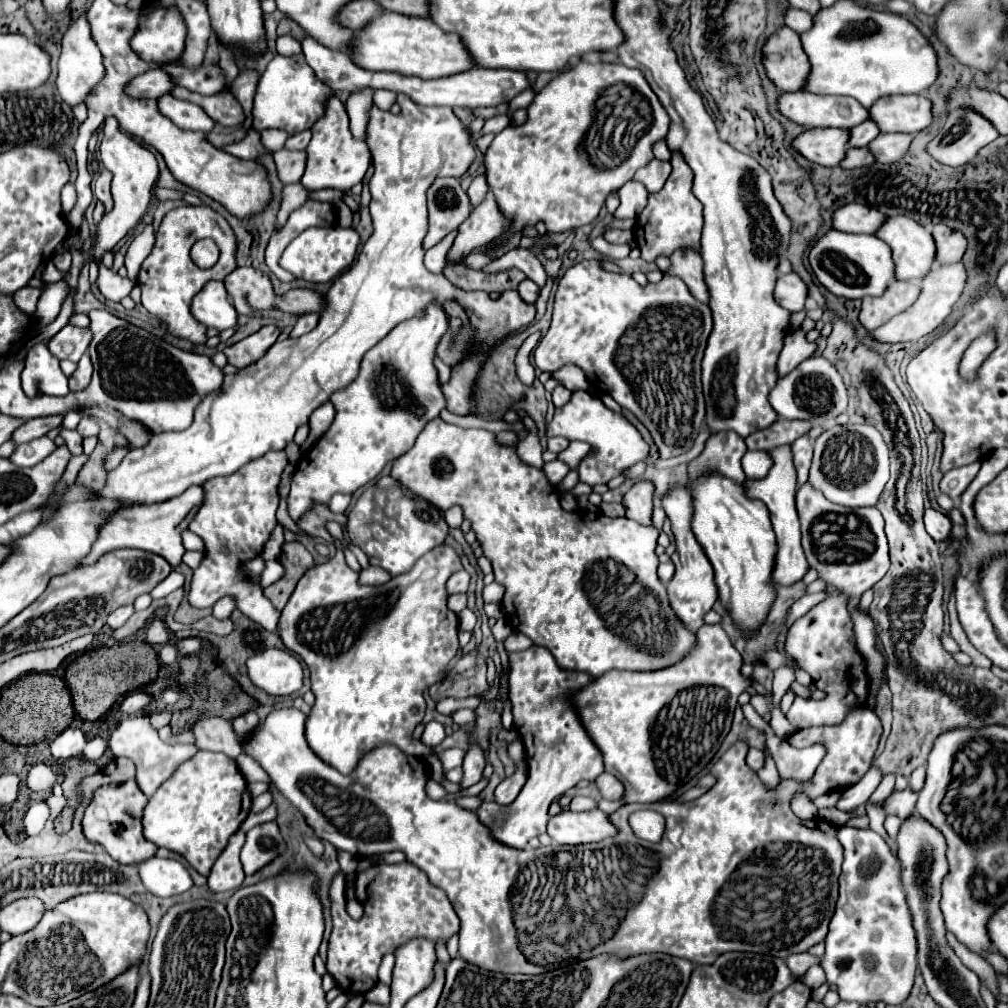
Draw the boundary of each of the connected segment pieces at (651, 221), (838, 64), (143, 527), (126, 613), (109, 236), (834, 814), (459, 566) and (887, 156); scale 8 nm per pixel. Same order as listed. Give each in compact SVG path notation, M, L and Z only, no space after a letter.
M673 153L671 165L673 165L673 173L669 175L665 187L659 193L649 195L649 205L645 207L643 217L639 219L635 227L635 235L637 235L635 241L645 261L655 261L655 257L659 255L671 255L675 249L681 249L681 247L691 247L699 251L701 207L695 195L691 193L693 173L679 153Z
M839 1L833 7L821 9L815 17L811 31L801 35L803 49L811 61L811 75L807 89L817 95L847 95L855 97L863 107L871 107L883 95L909 95L927 91L939 77L937 53L925 35L905 17L871 7L861 7L855 1Z
M189 487L183 495L177 495L175 499L153 503L153 505L119 505L111 513L105 515L105 523L99 527L99 535L85 559L81 559L81 565L91 565L99 559L99 555L105 555L107 551L115 551L121 547L137 547L141 551L151 551L155 555L161 555L167 559L173 567L181 561L185 547L181 543L181 531L189 525L189 521L195 517L199 505L203 503L203 489L201 487Z
M125 605L125 607L119 607L117 611L113 611L113 613L107 617L107 625L109 625L111 629L117 629L117 627L125 625L125 623L127 623L127 619L129 619L133 613L135 613L133 605Z
M107 117L105 119L105 137L101 141L101 161L105 165L105 169L109 169L113 173L113 183L111 183L111 195L113 195L113 209L109 213L103 215L103 219L97 223L97 235L91 243L91 257L93 261L99 265L103 255L107 251L111 251L143 217L143 213L149 207L151 201L151 189L159 177L159 169L157 169L157 159L149 149L143 149L137 141L133 141L129 135L123 135L119 131L119 121L115 117Z
M865 807L857 809L855 815L847 815L837 808L825 808L818 810L818 817L825 821L831 821L831 823L837 823L837 825L845 825L851 817L857 817L857 815L863 815L863 813L865 813Z
M439 545L435 549L431 549L427 555L423 555L415 567L399 577L393 577L389 583L385 585L379 585L379 587L365 587L365 585L359 585L359 575L345 563L343 559L343 553L335 553L335 557L331 557L329 561L325 563L317 563L313 565L309 571L303 573L303 577L299 579L289 603L285 605L285 611L281 611L281 619L279 619L279 625L277 625L277 633L281 637L281 641L285 643L285 647L291 651L291 653L297 653L305 665L309 667L311 671L311 691L315 693L315 705L311 709L311 715L307 717L307 725L305 725L305 733L307 733L307 743L309 747L329 765L333 765L337 771L341 773L351 773L353 767L357 765L357 761L367 753L371 751L373 747L381 745L381 743L395 743L401 751L405 751L407 755L417 755L417 757L429 757L433 753L431 747L427 747L423 741L419 739L413 739L413 729L423 721L425 717L425 699L423 699L423 691L439 681L443 681L447 677L447 665L449 661L457 655L459 651L459 639L457 639L457 631L459 631L459 619L457 615L447 607L447 599L449 599L449 593L445 589L445 583L447 579L457 573L457 571L463 571L463 563L461 563L461 557L457 555L457 551L451 547L451 545Z
M881 133L871 145L871 153L879 163L895 163L901 161L913 141L913 135L907 133Z

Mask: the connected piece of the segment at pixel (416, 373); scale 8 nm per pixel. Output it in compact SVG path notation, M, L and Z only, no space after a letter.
M431 301L419 319L399 323L363 355L357 379L331 395L331 403L335 405L333 425L303 453L295 467L287 499L291 519L299 519L313 503L329 503L335 493L355 493L375 479L389 461L407 453L423 427L439 417L445 409L445 395L433 359L447 329L445 305Z

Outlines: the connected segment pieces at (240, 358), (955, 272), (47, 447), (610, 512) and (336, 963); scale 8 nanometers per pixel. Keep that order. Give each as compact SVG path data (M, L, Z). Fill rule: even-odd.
M265 325L257 333L245 337L243 341L239 341L231 347L225 347L223 353L227 355L231 365L247 367L247 365L255 363L255 359L261 359L269 351L269 347L277 341L279 333L281 331L275 325Z
M951 263L951 265L937 265L929 271L929 275L923 279L923 289L919 299L903 313L895 315L889 323L883 327L877 327L871 331L871 335L883 343L901 343L901 341L919 341L921 337L935 331L953 311L953 305L959 301L967 281L967 269L963 263Z
M39 437L29 443L21 443L9 459L19 467L35 467L53 451L55 451L55 443L49 437Z
M601 503L599 509L607 517L623 517L625 515L625 507L621 503Z
M403 861L403 863L377 863L365 871L359 871L355 877L355 895L357 901L363 905L365 913L359 921L353 921L347 911L345 911L345 899L335 899L335 877L331 881L329 887L329 901L331 901L331 919L333 919L333 931L329 937L329 949L327 949L327 971L329 975L335 979L337 987L343 993L349 995L365 995L367 991L371 991L371 987L375 987L375 981L379 981L377 971L381 965L381 959L387 953L395 953L403 943L423 937L423 939L431 939L433 943L439 941L449 941L453 935L459 933L459 917L453 911L449 899L445 897L445 893L431 885L427 875L423 871L419 871L415 865Z

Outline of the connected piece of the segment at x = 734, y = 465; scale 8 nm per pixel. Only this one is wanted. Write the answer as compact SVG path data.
M719 431L719 435L711 435L705 443L703 453L689 463L689 475L697 477L703 471L719 471L729 479L745 481L741 469L741 457L747 451L743 439L735 435L735 431Z

